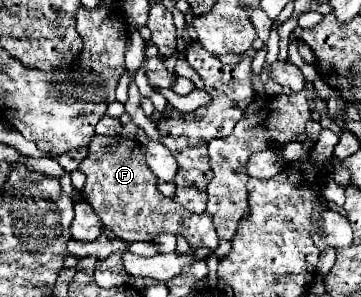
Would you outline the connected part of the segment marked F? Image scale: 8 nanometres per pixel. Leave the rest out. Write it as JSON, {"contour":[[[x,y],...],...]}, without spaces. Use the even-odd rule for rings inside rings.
{"contour":[[[95,134],[89,144],[89,152],[79,164],[79,170],[87,176],[83,186],[83,200],[87,200],[95,212],[101,214],[103,222],[125,240],[145,240],[153,242],[157,234],[171,232],[175,236],[185,236],[191,248],[217,248],[219,236],[213,228],[213,220],[207,212],[193,214],[179,206],[175,200],[163,196],[157,190],[157,176],[145,162],[141,144],[123,136]],[[97,194],[101,200],[97,200]]]}

